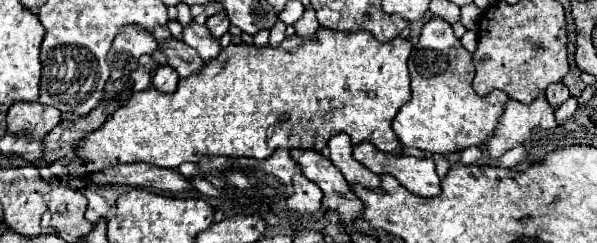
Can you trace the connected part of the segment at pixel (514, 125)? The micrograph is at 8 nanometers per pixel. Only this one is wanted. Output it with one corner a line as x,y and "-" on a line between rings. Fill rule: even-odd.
546,95
536,97
536,101
524,105
520,101
508,99
504,113
500,115
496,133
488,141
490,157
498,159
508,149
524,143
532,131
554,127
554,109
548,105

